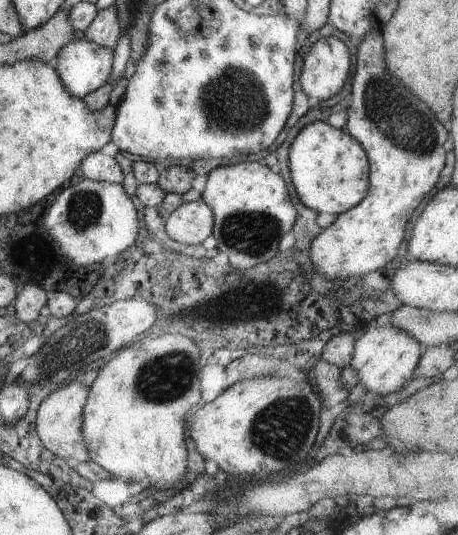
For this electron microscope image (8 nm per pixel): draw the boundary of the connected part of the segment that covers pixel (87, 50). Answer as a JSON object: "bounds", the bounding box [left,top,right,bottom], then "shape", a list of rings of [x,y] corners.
{"bounds":[56,38,114,98],"shape":[[[74,38],[56,55],[56,73],[65,88],[79,98],[86,97],[109,81],[114,54],[87,39]]]}

